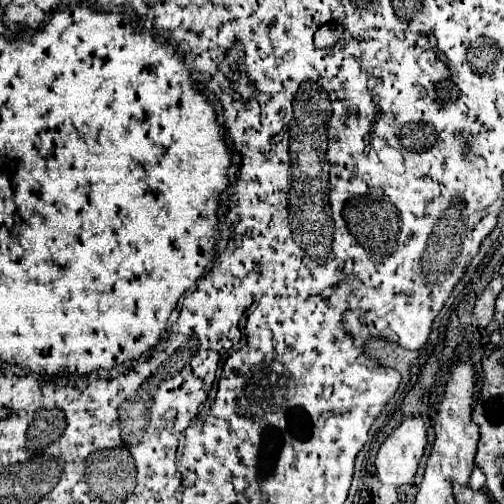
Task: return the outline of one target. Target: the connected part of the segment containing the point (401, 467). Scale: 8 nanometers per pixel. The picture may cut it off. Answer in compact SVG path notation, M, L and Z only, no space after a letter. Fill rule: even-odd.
M420 417L404 419L380 445L376 453L376 471L382 483L410 485L426 447L426 425Z

